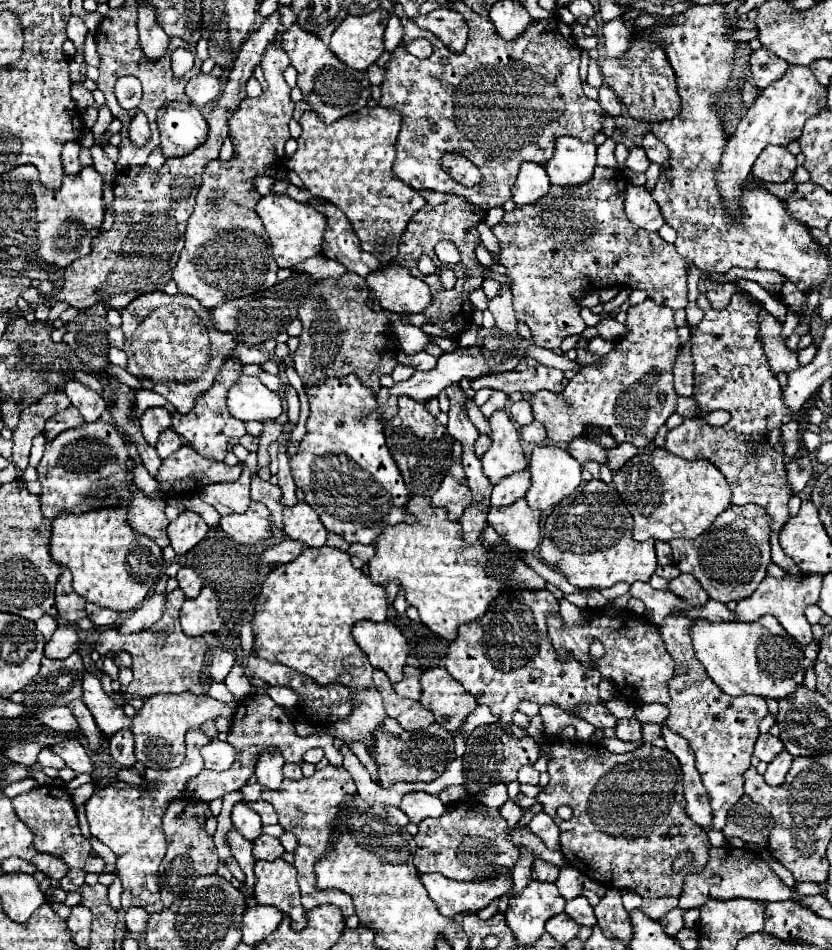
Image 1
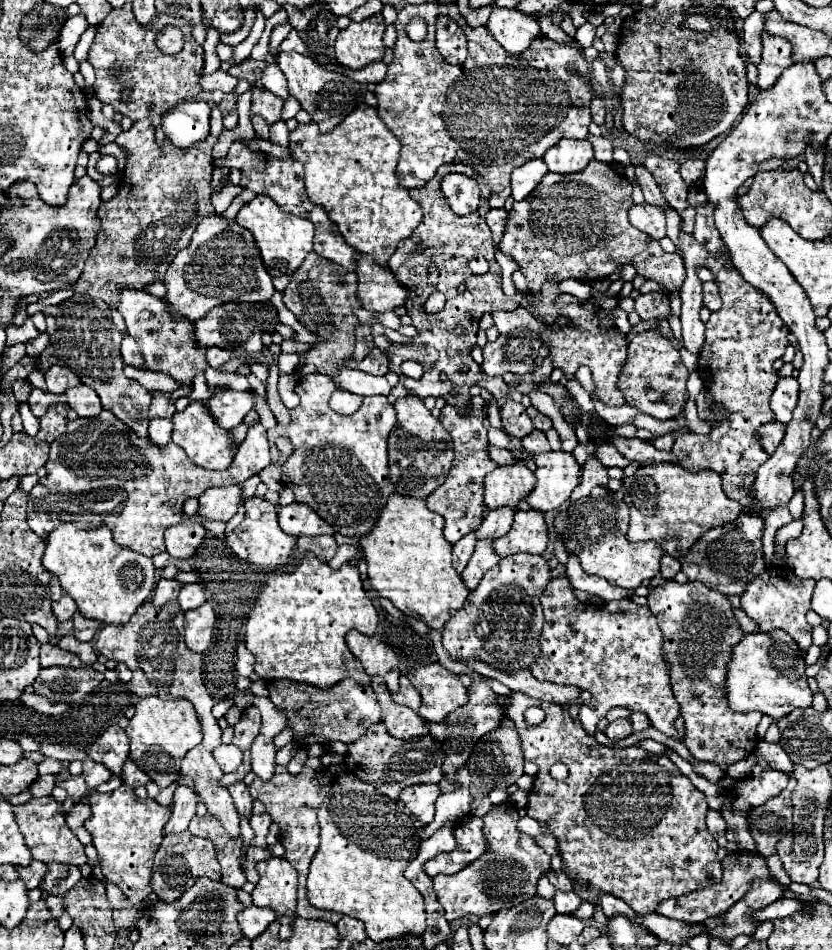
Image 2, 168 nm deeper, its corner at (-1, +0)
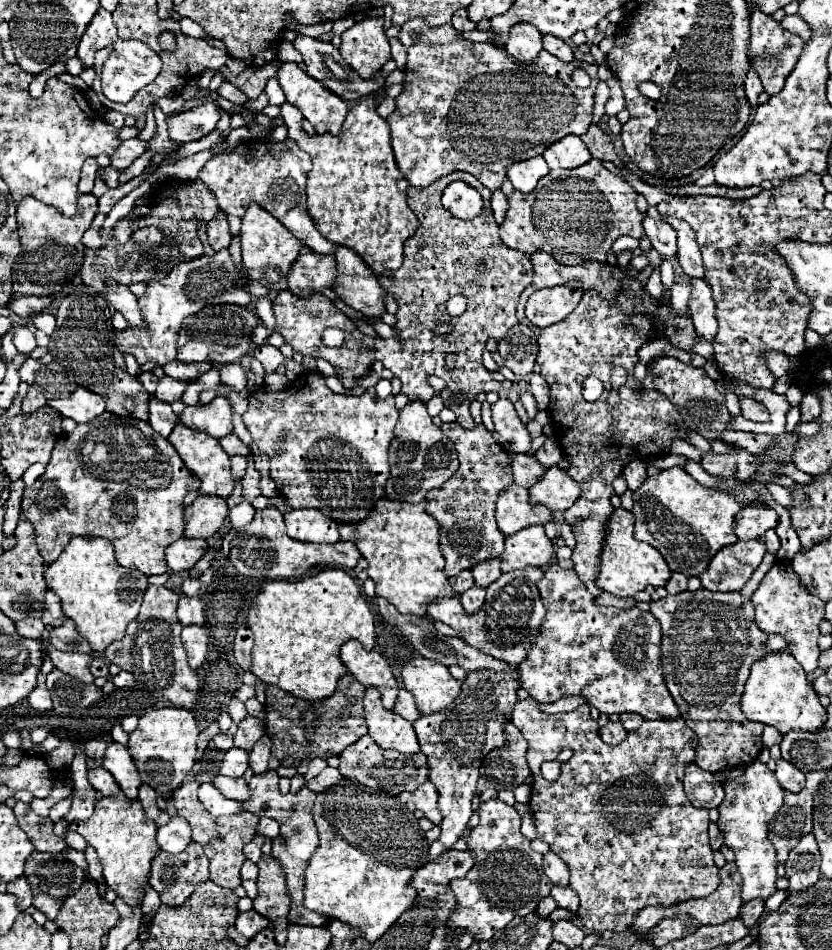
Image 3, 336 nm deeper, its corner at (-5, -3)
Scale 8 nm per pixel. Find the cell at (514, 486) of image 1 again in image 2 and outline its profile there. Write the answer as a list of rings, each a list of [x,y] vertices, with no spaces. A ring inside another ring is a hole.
[[[500,506],[498,510],[488,510],[482,526],[476,530],[476,538],[486,538],[486,536],[500,538],[500,536],[504,536],[512,526],[514,512],[516,510],[510,510],[506,506]]]

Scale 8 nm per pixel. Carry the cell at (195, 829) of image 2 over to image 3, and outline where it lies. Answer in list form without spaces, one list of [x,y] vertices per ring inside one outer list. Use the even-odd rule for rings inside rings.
[[[190,781],[186,785],[182,785],[180,789],[174,791],[174,807],[178,811],[180,817],[184,817],[190,827],[192,827],[192,841],[200,843],[204,847],[204,853],[210,861],[210,881],[214,881],[220,887],[228,887],[234,889],[240,885],[240,867],[244,863],[244,853],[242,847],[254,839],[256,835],[256,825],[258,825],[258,817],[254,813],[234,813],[234,815],[222,815],[222,817],[214,817],[210,815],[204,805],[198,801],[196,795],[198,783]]]

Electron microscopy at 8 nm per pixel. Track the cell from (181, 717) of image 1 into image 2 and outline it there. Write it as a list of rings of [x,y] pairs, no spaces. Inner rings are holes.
[[[144,696],[136,704],[136,714],[130,720],[126,734],[130,738],[132,760],[162,788],[180,780],[180,764],[190,748],[202,742],[202,726],[194,706],[186,700],[160,700]]]

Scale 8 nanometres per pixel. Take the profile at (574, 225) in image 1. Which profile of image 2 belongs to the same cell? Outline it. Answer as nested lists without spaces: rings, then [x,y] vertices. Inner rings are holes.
[[[592,160],[586,170],[576,174],[552,174],[548,172],[542,182],[534,188],[534,192],[514,202],[512,212],[506,220],[506,230],[502,236],[502,242],[498,244],[500,250],[516,260],[520,266],[520,272],[528,280],[528,290],[538,292],[544,282],[562,282],[568,278],[580,280],[580,282],[596,282],[602,278],[608,278],[614,274],[614,270],[632,264],[638,274],[646,280],[654,280],[664,286],[664,292],[670,296],[672,292],[680,292],[686,268],[680,254],[664,252],[660,242],[654,242],[648,234],[642,234],[640,230],[634,230],[628,222],[628,206],[632,206],[632,186],[628,178],[616,170],[612,164],[604,164],[598,160]]]

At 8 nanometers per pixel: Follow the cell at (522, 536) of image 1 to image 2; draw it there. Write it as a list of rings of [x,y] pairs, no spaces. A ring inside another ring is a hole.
[[[518,510],[514,516],[514,524],[508,534],[494,542],[494,550],[500,558],[506,558],[516,552],[542,554],[548,546],[548,528],[542,512],[536,510]]]

